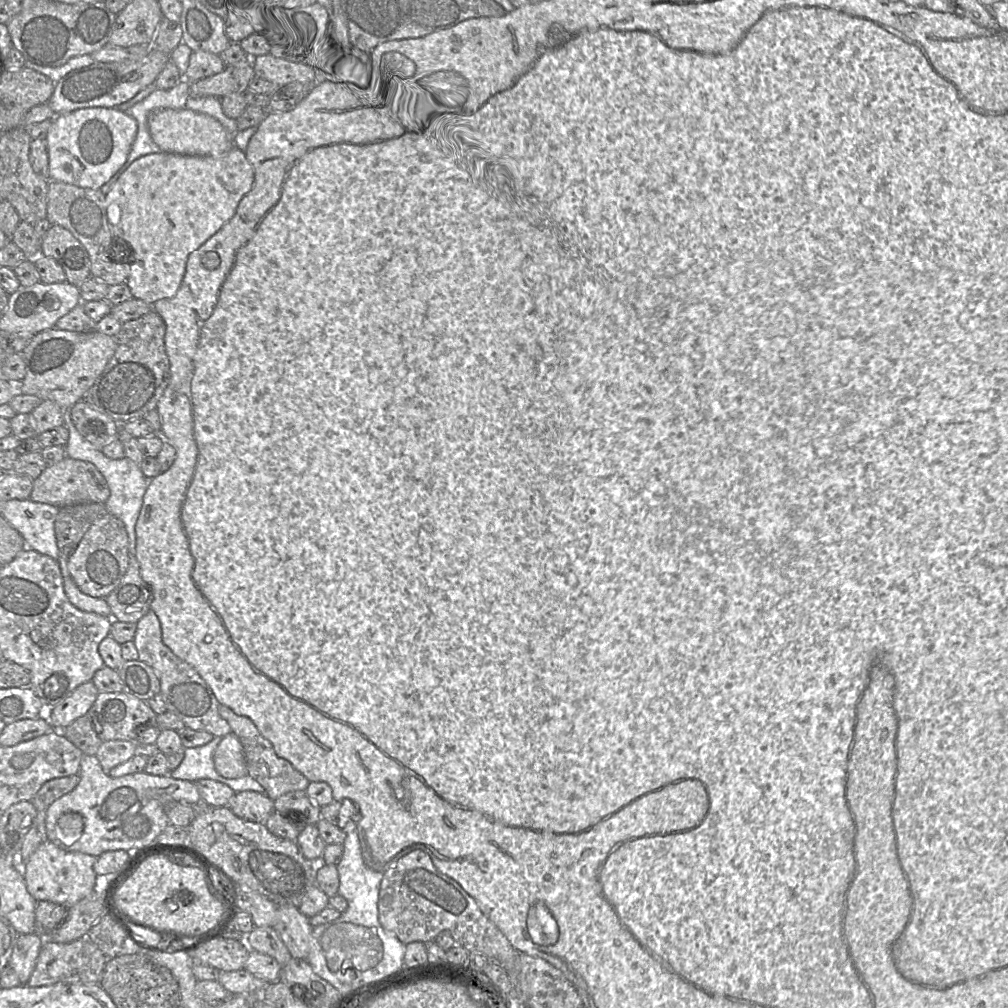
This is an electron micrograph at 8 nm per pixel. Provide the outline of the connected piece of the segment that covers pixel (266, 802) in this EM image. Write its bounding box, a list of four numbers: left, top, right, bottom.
[230,790,274,824]

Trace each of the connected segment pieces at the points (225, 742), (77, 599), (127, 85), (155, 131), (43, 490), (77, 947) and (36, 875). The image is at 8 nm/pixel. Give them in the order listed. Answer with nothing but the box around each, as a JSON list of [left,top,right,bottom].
[[213,732,247,779],[58,555,112,617],[48,48,170,115],[148,109,234,156],[29,457,109,508],[27,937,107,987],[22,840,97,909]]

